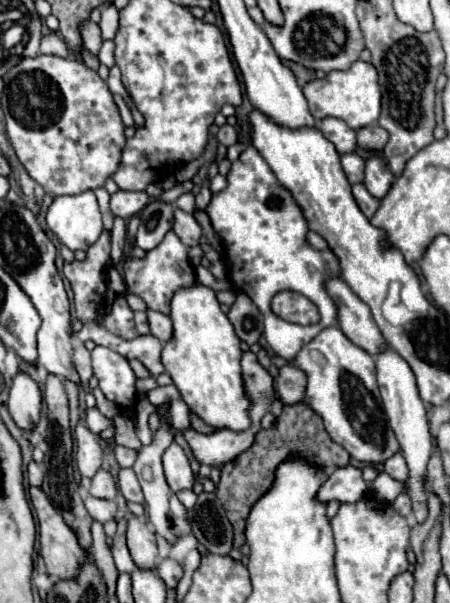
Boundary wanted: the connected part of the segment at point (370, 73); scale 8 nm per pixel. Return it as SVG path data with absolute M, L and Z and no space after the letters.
M362 60L354 62L350 70L334 70L322 80L312 80L304 88L304 96L308 100L310 114L314 120L324 118L340 118L344 120L352 130L370 126L380 116L380 88L378 88L378 74L372 64L366 64Z

